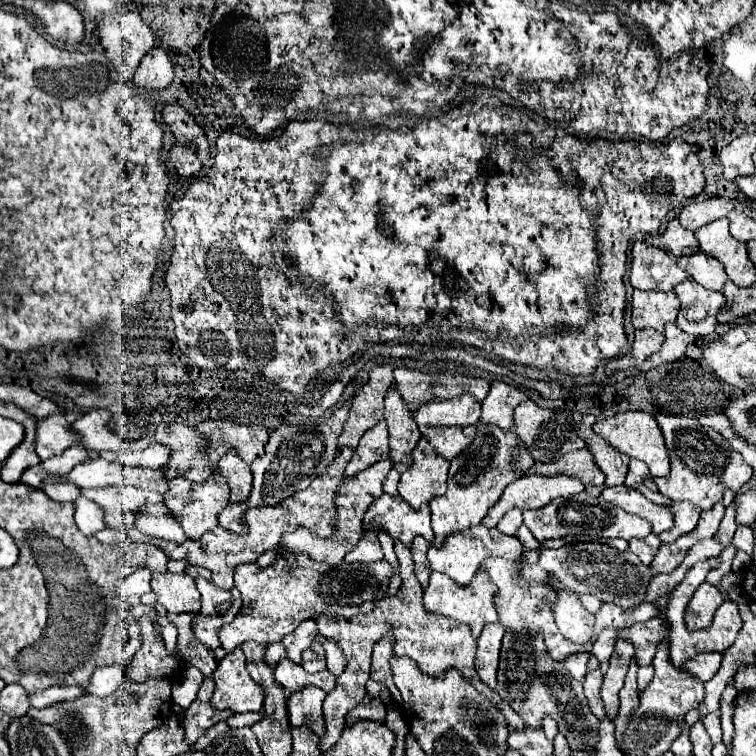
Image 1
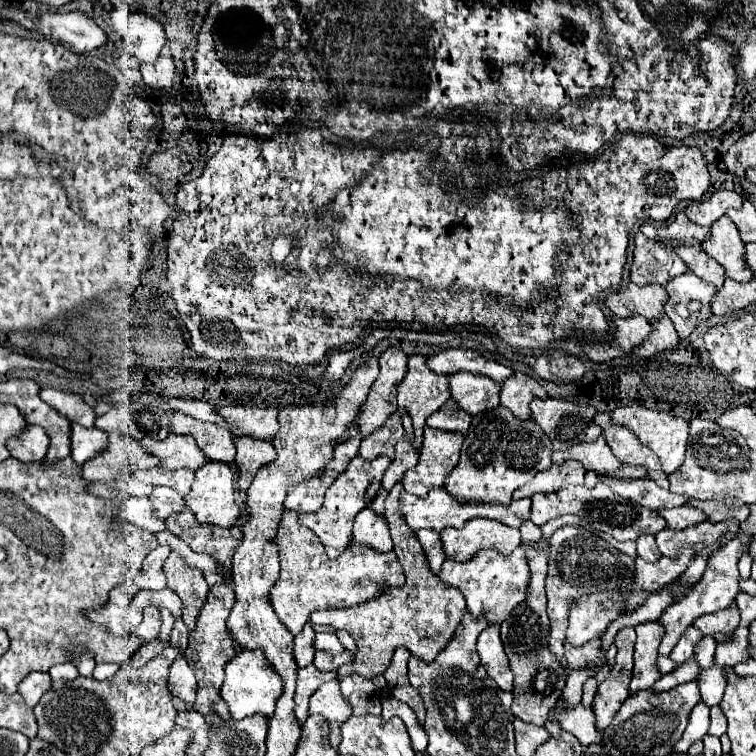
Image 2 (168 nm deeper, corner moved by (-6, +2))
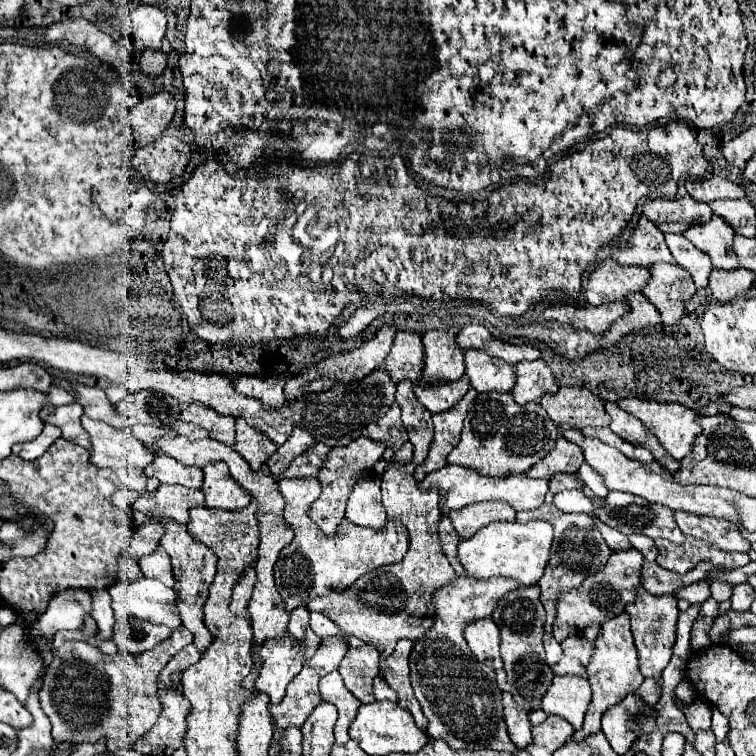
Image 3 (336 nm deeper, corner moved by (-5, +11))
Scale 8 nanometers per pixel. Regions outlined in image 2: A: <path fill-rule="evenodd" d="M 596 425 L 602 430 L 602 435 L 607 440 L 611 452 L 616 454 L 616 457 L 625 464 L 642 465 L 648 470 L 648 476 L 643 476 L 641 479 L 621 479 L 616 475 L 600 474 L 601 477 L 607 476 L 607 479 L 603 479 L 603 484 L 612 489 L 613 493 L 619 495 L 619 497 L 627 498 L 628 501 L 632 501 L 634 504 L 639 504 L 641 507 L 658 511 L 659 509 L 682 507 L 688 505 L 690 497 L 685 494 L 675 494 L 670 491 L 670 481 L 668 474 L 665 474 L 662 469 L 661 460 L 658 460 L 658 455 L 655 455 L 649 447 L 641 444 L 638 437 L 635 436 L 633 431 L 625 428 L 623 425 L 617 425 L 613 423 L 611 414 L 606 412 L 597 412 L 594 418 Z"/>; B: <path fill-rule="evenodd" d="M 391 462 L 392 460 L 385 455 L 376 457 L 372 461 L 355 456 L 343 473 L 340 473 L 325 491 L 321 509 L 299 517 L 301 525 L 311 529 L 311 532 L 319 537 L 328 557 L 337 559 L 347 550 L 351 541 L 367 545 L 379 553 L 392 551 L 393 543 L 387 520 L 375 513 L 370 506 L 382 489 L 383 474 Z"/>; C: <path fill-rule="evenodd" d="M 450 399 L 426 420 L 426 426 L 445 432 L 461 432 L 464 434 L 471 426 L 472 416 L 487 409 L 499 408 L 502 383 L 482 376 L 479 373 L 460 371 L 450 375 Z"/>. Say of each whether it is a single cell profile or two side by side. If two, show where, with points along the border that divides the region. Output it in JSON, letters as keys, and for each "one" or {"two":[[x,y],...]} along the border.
{"A":{"two":[[648,475],[657,484],[669,490]]},"B":{"two":[[370,506],[365,506],[354,517],[351,527],[352,540]]},"C":{"two":[[450,398],[461,408],[471,416]]}}

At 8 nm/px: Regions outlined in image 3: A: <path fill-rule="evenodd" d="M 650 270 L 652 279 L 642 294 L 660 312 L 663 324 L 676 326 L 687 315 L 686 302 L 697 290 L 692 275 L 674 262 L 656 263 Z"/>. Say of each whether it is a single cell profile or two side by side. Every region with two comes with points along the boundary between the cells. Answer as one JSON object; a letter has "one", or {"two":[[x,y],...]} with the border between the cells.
{"A":"one"}

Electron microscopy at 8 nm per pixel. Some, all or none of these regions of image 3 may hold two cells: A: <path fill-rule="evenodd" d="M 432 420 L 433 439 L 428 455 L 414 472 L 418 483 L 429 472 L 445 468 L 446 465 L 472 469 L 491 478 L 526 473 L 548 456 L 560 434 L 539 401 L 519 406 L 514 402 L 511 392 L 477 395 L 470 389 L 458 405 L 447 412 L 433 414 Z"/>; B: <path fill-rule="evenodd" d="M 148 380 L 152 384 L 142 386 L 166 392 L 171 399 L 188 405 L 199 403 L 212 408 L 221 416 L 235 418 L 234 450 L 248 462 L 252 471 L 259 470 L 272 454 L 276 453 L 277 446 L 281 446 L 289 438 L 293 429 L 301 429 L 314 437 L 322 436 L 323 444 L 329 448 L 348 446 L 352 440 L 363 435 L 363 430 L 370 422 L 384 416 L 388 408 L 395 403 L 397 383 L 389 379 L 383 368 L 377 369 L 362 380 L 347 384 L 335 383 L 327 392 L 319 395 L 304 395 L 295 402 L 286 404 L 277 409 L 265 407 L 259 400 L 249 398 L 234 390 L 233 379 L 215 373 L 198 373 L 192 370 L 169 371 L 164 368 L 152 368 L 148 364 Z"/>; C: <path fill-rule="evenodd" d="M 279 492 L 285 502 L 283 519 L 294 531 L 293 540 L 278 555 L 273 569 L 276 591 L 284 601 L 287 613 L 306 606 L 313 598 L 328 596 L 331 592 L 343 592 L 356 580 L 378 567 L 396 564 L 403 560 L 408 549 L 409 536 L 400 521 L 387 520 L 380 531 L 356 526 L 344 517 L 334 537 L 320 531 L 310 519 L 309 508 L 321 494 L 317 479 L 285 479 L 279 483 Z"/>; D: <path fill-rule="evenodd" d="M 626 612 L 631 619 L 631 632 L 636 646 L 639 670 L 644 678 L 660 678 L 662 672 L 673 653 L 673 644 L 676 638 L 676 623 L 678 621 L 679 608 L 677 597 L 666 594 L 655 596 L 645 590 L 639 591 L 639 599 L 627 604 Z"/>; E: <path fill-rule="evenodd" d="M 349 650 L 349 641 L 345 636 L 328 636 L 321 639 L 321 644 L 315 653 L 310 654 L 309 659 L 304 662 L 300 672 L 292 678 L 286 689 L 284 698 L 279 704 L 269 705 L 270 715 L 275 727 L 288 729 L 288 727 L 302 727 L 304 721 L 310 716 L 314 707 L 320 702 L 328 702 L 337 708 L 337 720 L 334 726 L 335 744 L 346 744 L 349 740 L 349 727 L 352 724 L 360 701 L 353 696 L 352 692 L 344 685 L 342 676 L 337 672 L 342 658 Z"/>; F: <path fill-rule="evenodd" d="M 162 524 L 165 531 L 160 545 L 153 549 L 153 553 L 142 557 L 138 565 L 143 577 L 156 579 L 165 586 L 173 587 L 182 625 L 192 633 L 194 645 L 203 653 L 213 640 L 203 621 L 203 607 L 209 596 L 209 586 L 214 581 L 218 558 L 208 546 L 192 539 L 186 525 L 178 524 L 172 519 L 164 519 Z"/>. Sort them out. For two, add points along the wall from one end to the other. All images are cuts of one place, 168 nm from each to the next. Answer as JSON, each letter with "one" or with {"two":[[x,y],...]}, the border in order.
{"A":{"two":[[477,395],[467,407],[459,441],[445,457],[447,464]]},"B":{"two":[[235,419],[244,419],[277,445]]},"C":"one","D":"one","E":{"two":[[336,670],[333,669],[326,673],[317,683],[319,695],[323,700]]},"F":{"two":[[161,544],[170,561],[173,586]]}}

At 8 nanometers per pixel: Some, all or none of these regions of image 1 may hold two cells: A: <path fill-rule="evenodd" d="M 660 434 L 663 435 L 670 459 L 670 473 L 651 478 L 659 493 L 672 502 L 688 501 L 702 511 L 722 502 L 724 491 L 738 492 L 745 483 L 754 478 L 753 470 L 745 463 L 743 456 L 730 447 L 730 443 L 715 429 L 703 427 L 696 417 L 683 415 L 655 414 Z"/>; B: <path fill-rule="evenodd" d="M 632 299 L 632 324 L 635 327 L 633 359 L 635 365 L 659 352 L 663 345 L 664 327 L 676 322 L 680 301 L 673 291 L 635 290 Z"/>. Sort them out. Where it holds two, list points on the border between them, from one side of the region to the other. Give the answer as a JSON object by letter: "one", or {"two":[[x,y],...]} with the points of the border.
{"A":"one","B":{"two":[[635,330],[637,328],[649,327],[663,334]]}}

